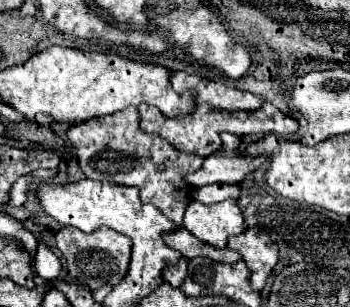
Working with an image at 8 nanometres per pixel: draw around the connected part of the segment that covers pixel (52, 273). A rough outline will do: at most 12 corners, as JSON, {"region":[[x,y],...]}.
{"region":[[39,244],[35,270],[43,280],[55,280],[61,274],[61,260]]}

